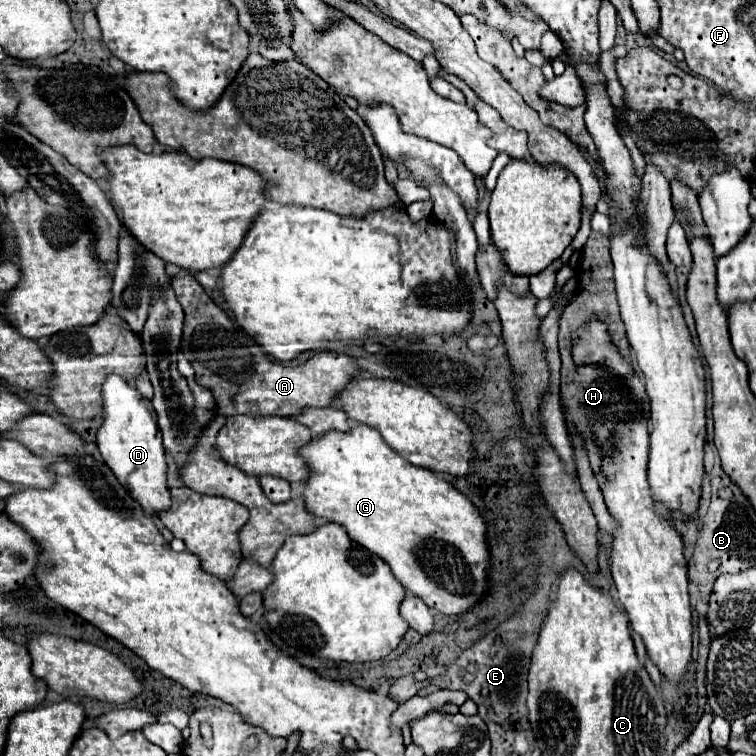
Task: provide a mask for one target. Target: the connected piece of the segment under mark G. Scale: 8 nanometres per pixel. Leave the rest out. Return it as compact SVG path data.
M353 424L347 432L329 430L299 448L299 456L309 468L303 500L313 516L341 524L353 542L385 560L401 586L419 596L429 608L457 616L477 604L487 588L489 552L485 546L485 522L477 508L447 480L433 470L403 460L367 424Z

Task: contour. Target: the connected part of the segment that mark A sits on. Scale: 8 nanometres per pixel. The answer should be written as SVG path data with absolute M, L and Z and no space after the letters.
M317 352L305 364L283 366L279 362L269 362L267 372L251 370L249 378L241 384L229 382L219 374L201 370L197 374L197 382L211 390L217 410L221 416L293 416L293 412L301 412L301 408L323 408L335 400L339 388L343 388L353 376L359 374L359 368L351 356L335 354L335 352Z

